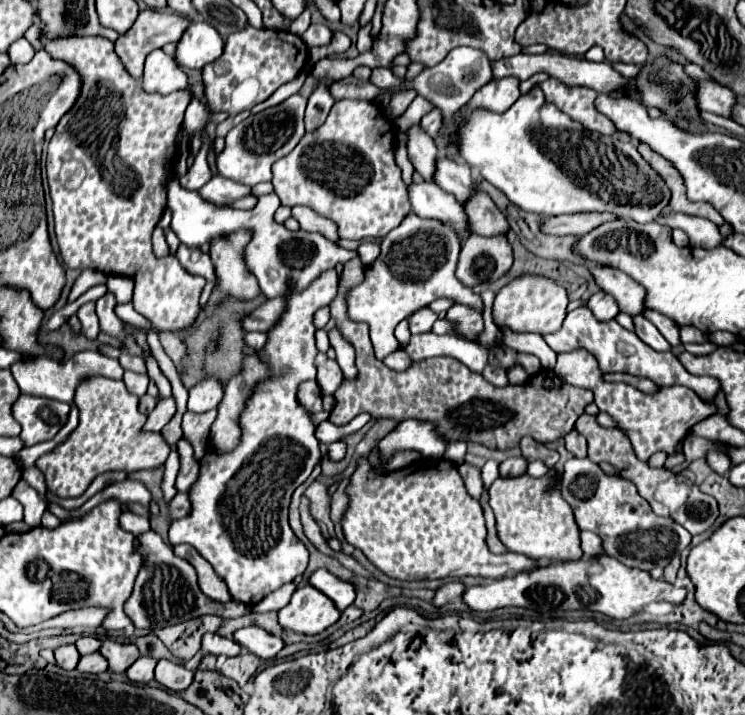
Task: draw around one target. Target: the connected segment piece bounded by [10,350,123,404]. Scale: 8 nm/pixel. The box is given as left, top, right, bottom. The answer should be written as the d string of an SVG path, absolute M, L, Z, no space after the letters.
M93 350L77 352L65 364L57 364L47 358L23 358L23 360L15 362L10 370L21 393L37 394L37 396L67 402L67 404L73 404L73 394L75 394L77 384L89 376L105 376L105 378L113 378L113 380L123 378L123 368L117 360L101 356Z

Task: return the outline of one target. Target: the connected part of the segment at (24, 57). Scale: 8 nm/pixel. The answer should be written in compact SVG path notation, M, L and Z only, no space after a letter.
M19 38L17 42L13 42L13 46L9 46L7 50L7 56L11 58L13 64L27 64L33 58L33 54L35 50L25 38Z

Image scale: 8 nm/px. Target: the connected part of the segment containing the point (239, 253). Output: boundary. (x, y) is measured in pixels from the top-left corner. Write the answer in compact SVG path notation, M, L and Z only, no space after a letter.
M237 230L233 234L225 234L225 238L215 238L209 244L209 254L217 272L217 286L209 300L211 304L217 302L223 294L253 300L261 292L257 278L249 272L243 258L251 234L251 230Z

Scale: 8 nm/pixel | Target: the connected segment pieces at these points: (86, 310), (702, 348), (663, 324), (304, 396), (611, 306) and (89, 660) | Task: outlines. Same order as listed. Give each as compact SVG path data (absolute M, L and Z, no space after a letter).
M87 302L79 308L79 320L81 320L81 326L83 326L83 334L87 338L97 338L99 334L99 318L95 314L95 302Z
M703 342L703 344L685 344L685 350L691 352L691 354L697 354L697 356L711 354L715 348L717 348L717 344L713 344L713 342Z
M645 312L645 316L659 328L659 332L665 336L665 340L671 344L671 346L679 346L681 344L681 340L679 340L679 326L673 322L673 320L669 320L669 318L665 318L663 314L657 314L657 312Z
M316 380L302 382L298 389L297 398L302 406L312 413L313 422L318 426L329 418L329 412L322 406L322 393Z
M595 292L595 294L589 298L587 306L589 306L591 312L595 312L595 318L601 320L601 322L613 320L613 318L617 316L617 312L619 312L615 298L609 296L609 294L605 294L605 292Z
M97 652L97 654L89 654L89 656L81 656L79 664L77 664L79 672L89 672L89 674L99 674L107 670L107 662L105 658Z

